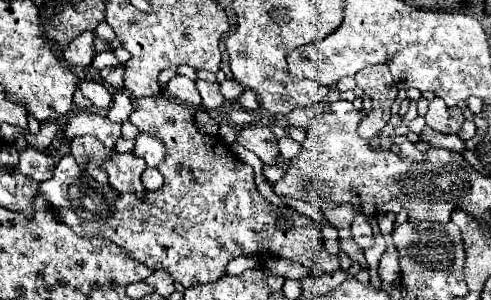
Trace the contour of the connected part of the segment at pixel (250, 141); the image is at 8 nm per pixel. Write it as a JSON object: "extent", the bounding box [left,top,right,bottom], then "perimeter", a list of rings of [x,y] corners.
{"extent":[236,126,278,164],"perimeter":[[[246,126],[236,134],[236,142],[254,152],[264,164],[274,164],[278,156],[276,136],[264,126]]]}

